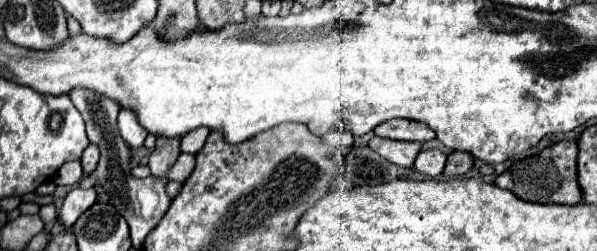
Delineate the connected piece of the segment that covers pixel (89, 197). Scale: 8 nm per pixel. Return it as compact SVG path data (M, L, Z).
M75 188L67 194L67 198L63 200L63 206L59 210L59 220L63 222L63 226L67 230L73 228L75 220L89 208L93 206L97 194L95 194L95 188L89 188L89 190L81 190L81 188Z

